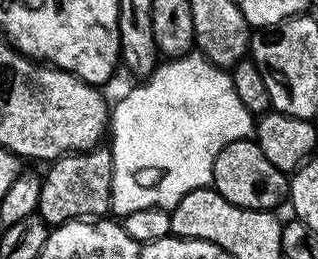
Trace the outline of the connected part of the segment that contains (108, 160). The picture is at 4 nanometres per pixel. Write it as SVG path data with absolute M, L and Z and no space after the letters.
M99 145L90 151L75 151L53 160L46 173L41 176L40 197L36 214L51 228L73 219L89 220L91 217L102 217L111 210L112 173L114 158L109 146Z

